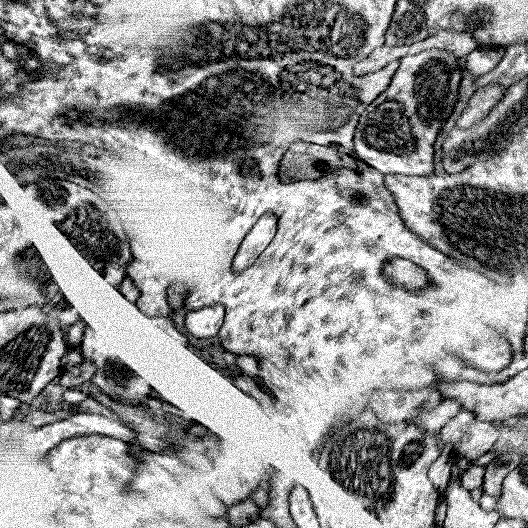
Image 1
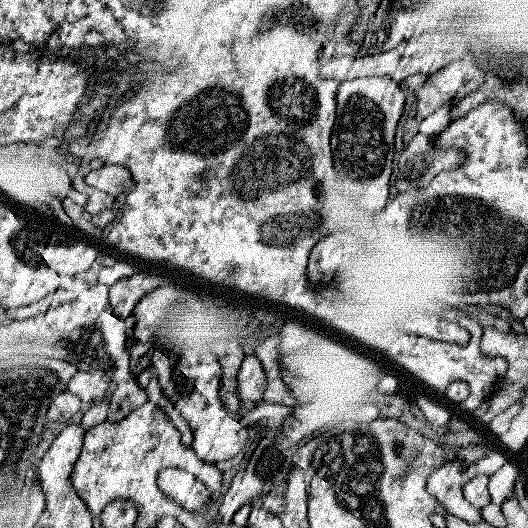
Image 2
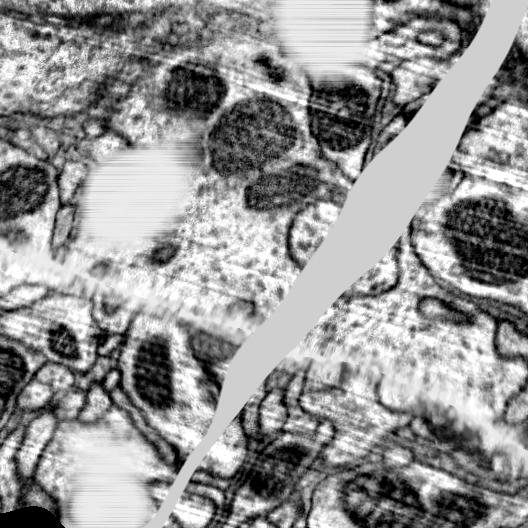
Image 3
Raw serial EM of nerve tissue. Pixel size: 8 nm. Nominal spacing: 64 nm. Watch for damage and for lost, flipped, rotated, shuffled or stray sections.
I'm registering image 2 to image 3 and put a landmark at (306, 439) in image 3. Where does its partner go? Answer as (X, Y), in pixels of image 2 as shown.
(289, 405)

